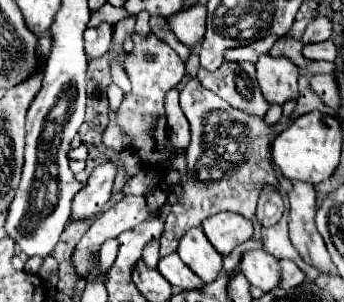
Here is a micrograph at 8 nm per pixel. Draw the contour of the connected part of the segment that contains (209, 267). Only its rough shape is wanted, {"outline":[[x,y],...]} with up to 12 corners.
{"outline":[[202,228],[182,236],[178,256],[206,284],[222,272],[222,256]]}

